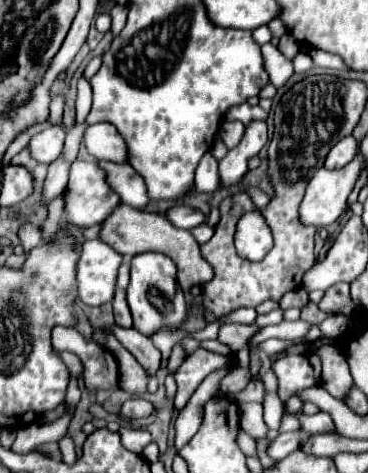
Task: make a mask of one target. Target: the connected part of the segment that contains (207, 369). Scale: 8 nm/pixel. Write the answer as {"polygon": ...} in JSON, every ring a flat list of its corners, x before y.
{"polygon":[[204,348,194,350,192,354,188,354,184,358,184,362,180,364,180,368,174,372,174,380,178,384,178,394,174,398,174,406,176,410,182,410,190,396,194,394,194,390,198,388,198,384,214,370,224,368,232,362,232,356,222,356]]}

